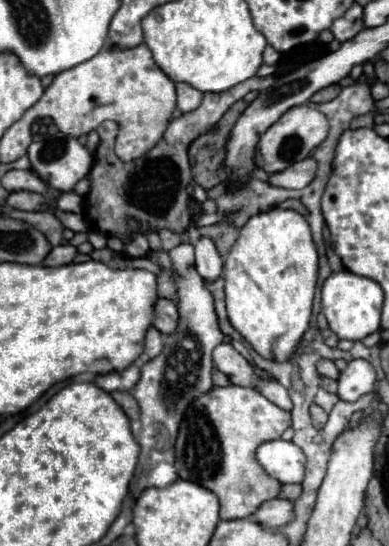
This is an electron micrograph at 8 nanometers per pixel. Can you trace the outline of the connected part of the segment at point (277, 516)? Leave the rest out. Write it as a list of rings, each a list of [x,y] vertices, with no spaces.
[[[270,499],[264,501],[252,515],[264,529],[278,529],[284,527],[288,521],[292,521],[292,503],[288,499]]]

